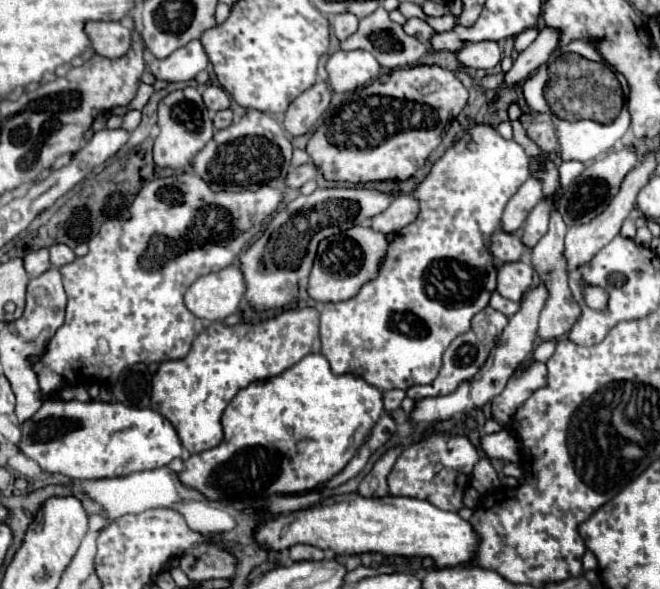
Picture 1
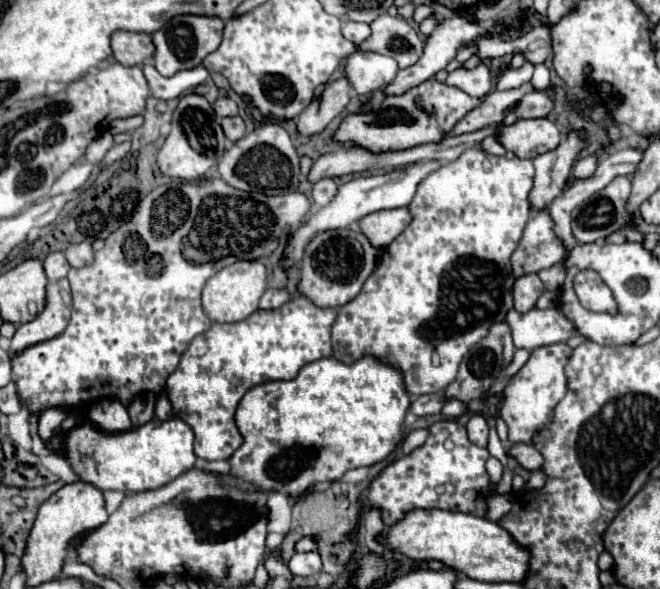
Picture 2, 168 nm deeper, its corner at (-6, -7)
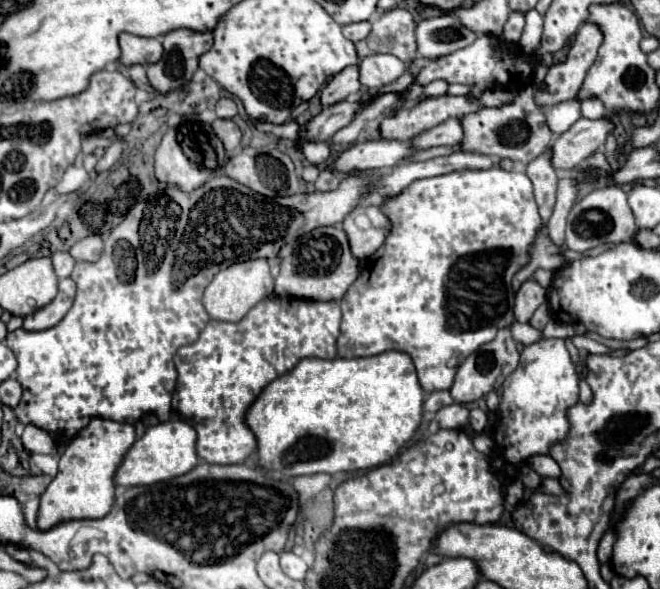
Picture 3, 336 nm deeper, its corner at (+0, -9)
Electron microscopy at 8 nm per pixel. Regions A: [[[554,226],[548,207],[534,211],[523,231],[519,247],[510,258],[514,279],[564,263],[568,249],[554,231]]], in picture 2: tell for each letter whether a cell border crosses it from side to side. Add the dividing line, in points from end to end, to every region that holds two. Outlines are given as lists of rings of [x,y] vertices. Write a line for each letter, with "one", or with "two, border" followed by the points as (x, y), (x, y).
A: one

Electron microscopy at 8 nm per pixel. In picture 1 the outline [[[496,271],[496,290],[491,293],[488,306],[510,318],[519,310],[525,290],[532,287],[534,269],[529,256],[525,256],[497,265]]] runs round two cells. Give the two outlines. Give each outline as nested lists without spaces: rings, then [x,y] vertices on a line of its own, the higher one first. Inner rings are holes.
[[[529,256],[497,265],[496,290],[509,301],[520,302],[526,289],[532,287],[534,269]]]
[[[497,290],[491,293],[491,298],[488,306],[505,314],[507,318],[510,318],[513,314],[516,313],[517,310],[519,310],[519,302],[509,301],[509,299],[501,297],[501,295],[497,293]]]

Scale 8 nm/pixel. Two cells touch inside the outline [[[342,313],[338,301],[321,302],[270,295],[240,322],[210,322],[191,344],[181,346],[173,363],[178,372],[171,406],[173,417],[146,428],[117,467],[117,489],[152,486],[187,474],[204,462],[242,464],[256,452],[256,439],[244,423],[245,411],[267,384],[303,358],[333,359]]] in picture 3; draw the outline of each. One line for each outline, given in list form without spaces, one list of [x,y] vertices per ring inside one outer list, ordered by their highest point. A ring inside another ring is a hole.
[[[272,294],[253,306],[240,322],[210,319],[195,342],[181,346],[173,357],[178,377],[172,394],[172,413],[197,431],[198,459],[209,465],[243,465],[256,452],[255,435],[244,423],[245,411],[267,384],[290,372],[303,358],[335,358],[341,321],[338,301],[321,302]]]
[[[175,417],[170,421],[146,428],[141,437],[136,437],[136,441],[131,445],[128,453],[124,454],[123,461],[117,467],[114,477],[117,489],[152,486],[187,474],[201,462],[196,452],[196,441],[197,431],[193,426]]]

